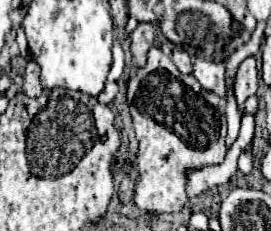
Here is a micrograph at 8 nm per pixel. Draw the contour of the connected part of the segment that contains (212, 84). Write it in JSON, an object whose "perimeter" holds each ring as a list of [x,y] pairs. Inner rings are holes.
{"perimeter":[[[195,57],[193,75],[207,91],[219,93],[219,97],[225,95],[225,67],[221,63],[215,63],[203,57]]]}

